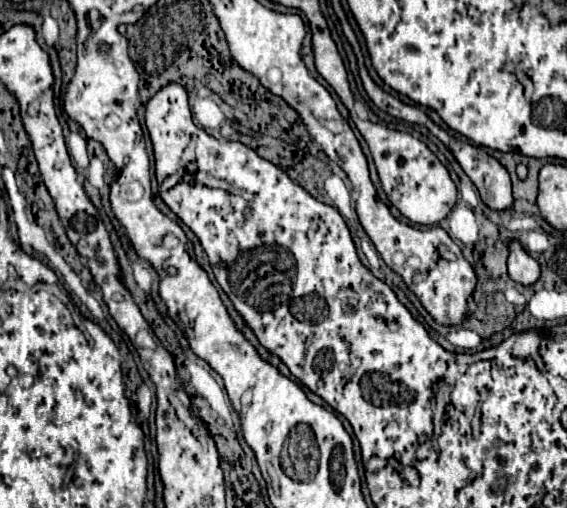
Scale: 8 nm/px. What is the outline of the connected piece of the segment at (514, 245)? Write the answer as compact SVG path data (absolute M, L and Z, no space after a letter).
M509 240L507 248L509 248L509 256L507 256L509 278L519 282L519 284L537 282L539 280L539 264L537 264L537 260L531 258L517 240Z

